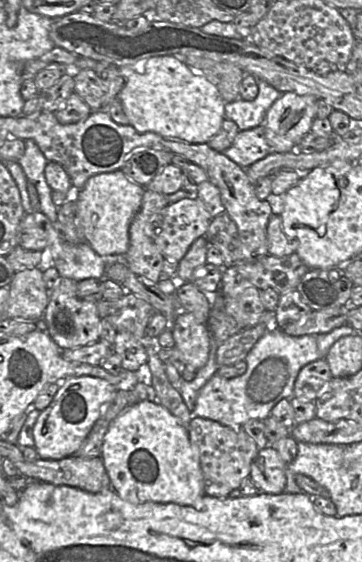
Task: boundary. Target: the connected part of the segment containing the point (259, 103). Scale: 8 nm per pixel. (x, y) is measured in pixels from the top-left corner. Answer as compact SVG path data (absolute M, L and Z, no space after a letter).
M257 79L258 95L252 101L237 99L225 104L225 118L233 121L240 131L263 125L266 112L281 96L267 82Z

